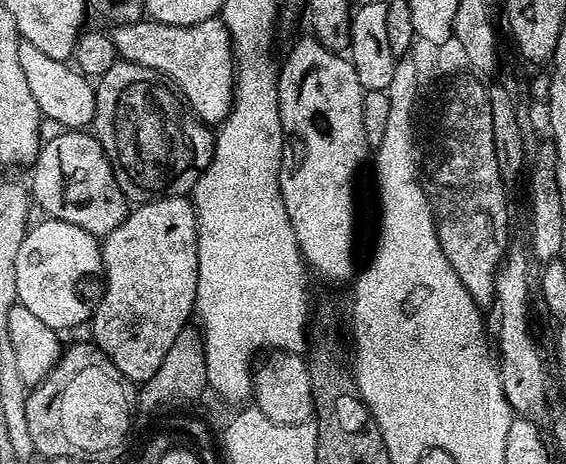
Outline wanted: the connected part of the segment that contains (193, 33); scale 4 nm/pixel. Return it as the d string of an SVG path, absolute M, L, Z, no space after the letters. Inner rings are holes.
M141 19L126 25L117 24L111 30L110 36L117 54L123 60L138 63L142 67L150 67L169 77L184 94L189 109L203 124L216 127L228 118L228 112L232 110L232 91L236 88L236 66L232 55L232 37L223 20L213 19L197 25L163 25L160 21Z

